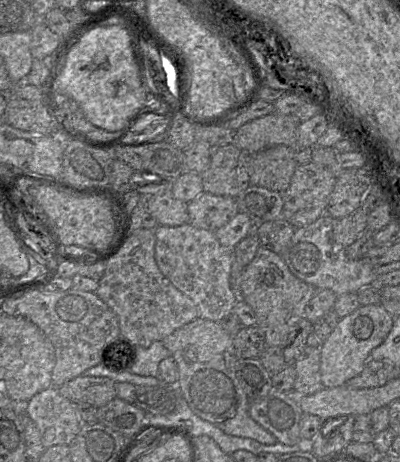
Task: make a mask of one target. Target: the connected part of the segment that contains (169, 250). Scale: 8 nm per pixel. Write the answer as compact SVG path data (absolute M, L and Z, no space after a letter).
M186 223L170 227L157 225L154 229L155 260L161 273L197 306L199 317L221 322L234 312L239 296L231 287L234 249L223 246L212 231Z

